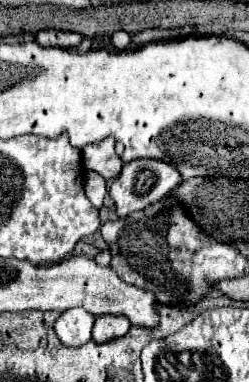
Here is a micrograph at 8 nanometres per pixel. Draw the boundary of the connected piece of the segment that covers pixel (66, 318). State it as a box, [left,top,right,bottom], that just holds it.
[55,309,95,347]

